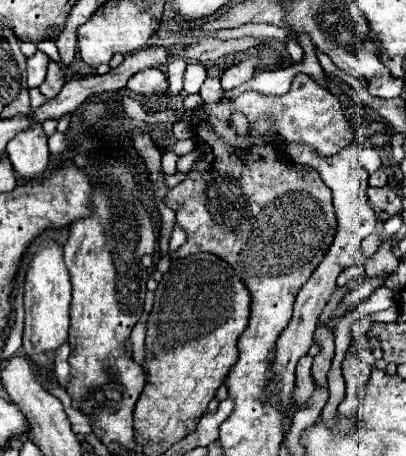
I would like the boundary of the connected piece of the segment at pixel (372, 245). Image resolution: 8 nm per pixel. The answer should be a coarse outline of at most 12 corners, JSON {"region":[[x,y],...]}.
{"region":[[371,233],[361,244],[362,257],[370,258],[379,249],[382,241]]}

